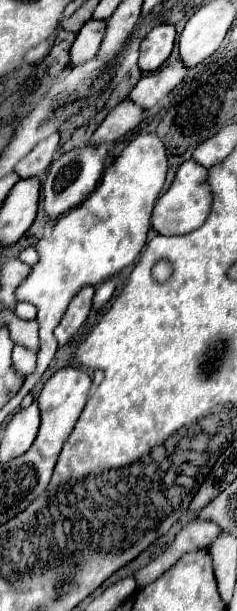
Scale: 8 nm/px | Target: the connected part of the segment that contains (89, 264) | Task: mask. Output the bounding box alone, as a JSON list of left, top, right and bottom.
[16,134,168,396]

